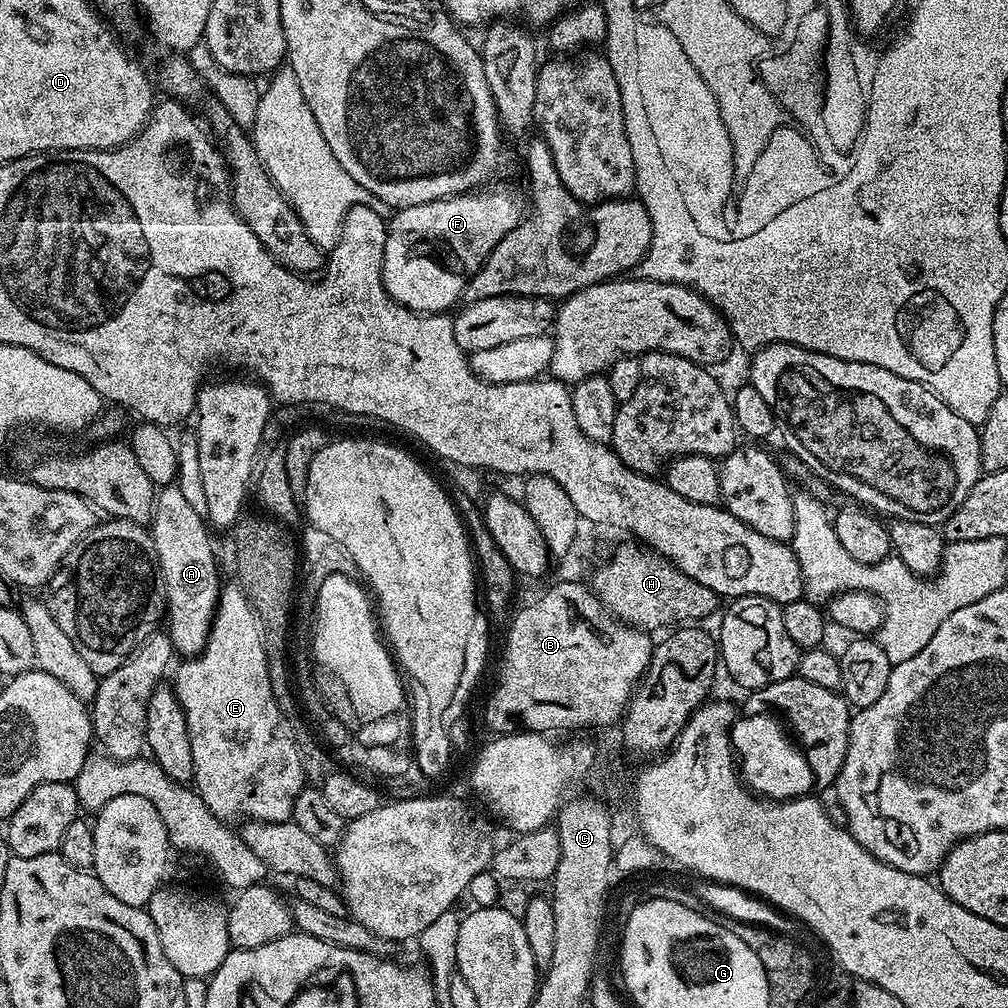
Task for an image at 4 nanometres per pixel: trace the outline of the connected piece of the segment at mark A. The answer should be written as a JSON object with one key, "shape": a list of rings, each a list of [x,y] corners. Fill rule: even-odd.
{"shape":[[[164,486],[157,491],[150,531],[164,586],[167,634],[172,639],[173,649],[181,657],[196,656],[204,649],[212,633],[212,620],[220,602],[222,579],[216,565],[216,552],[212,549],[213,533],[205,517],[190,507],[182,490],[175,486]]]}

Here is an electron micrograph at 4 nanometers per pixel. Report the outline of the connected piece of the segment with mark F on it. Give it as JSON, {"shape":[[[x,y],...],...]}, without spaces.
{"shape":[[[492,188],[465,192],[463,196],[451,196],[449,200],[422,202],[422,206],[410,206],[399,209],[393,220],[387,221],[386,254],[382,262],[382,282],[402,306],[415,312],[447,313],[448,307],[463,297],[470,278],[486,262],[490,250],[519,226],[522,219],[522,208],[516,196],[508,188]]]}

